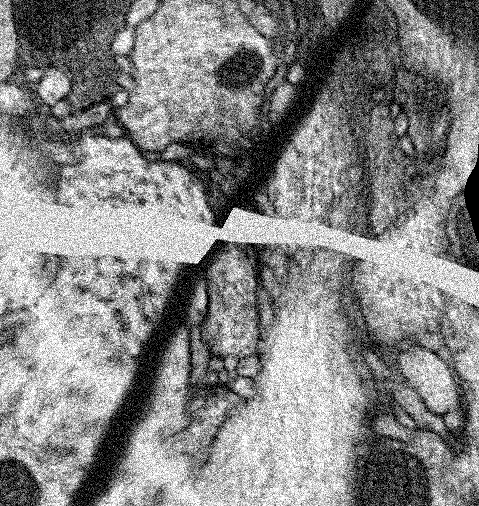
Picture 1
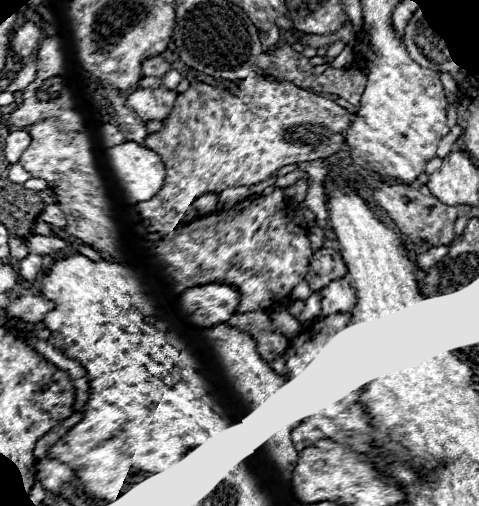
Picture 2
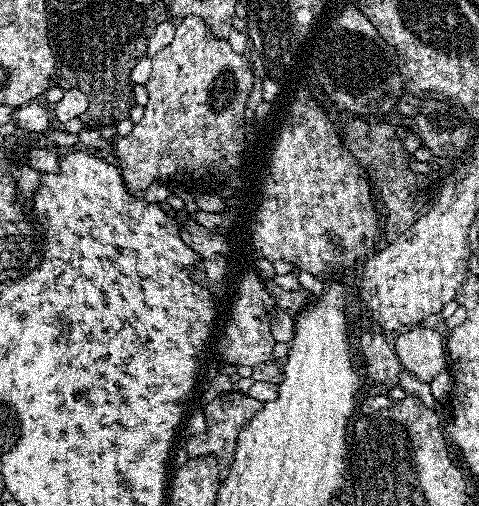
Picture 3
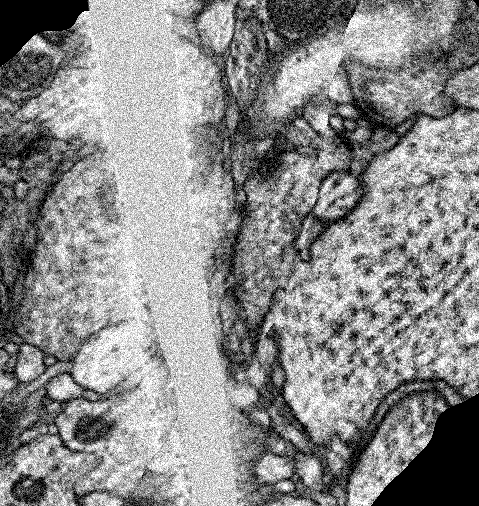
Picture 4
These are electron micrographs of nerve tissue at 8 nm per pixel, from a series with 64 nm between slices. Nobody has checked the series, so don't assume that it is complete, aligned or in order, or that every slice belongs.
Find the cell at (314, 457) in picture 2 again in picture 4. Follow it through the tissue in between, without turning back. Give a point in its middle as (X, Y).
(476, 87)

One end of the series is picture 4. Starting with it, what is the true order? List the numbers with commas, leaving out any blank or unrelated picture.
4, 2, 3, 1

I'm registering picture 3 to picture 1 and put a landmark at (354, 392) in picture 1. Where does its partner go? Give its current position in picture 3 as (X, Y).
(359, 377)

